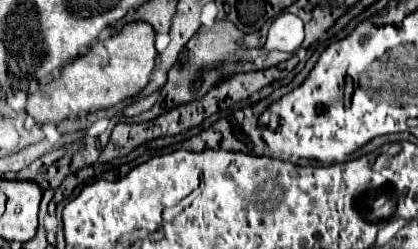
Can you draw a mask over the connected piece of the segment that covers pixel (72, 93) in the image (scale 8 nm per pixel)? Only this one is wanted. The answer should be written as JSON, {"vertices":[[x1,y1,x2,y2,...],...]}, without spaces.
{"vertices":[[129,22,123,30,107,40,95,42,87,54,75,58,61,70,61,78,39,86,29,92,27,114,37,122,59,122,81,112,97,112,111,108,127,98,135,98,149,82,149,76,155,66,155,30,145,22]]}

